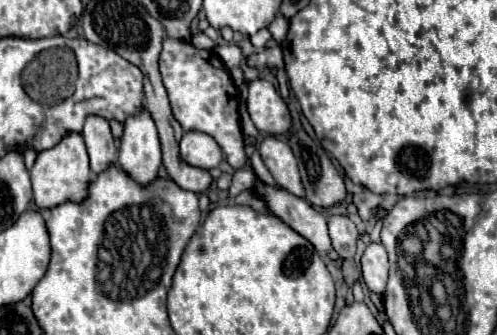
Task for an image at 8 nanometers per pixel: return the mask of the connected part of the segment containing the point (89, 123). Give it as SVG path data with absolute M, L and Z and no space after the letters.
M97 115L87 117L83 127L83 141L87 145L93 175L99 175L103 167L111 167L111 163L117 163L115 141L109 129L109 123L103 117L97 117Z

